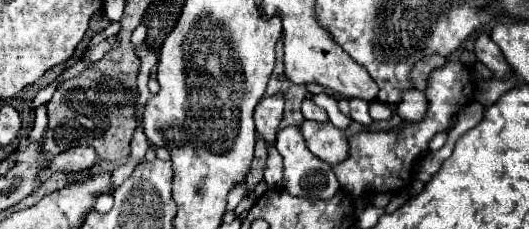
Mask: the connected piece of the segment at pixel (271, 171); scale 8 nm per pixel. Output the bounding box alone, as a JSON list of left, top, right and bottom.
[265,147,283,187]

